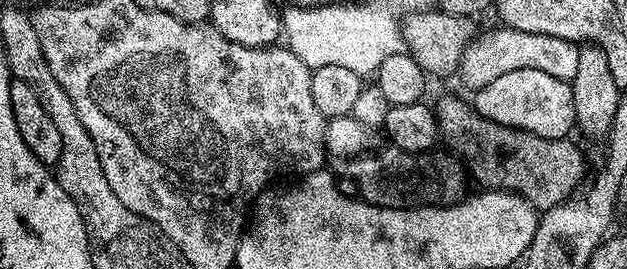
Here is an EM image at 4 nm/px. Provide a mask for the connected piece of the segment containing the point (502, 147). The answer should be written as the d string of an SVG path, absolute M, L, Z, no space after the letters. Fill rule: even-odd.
M461 98L439 99L435 102L435 113L440 137L454 150L450 151L463 163L472 181L474 178L478 182L478 187L508 190L544 212L574 197L573 189L582 185L585 158L568 137L544 138L495 124Z

